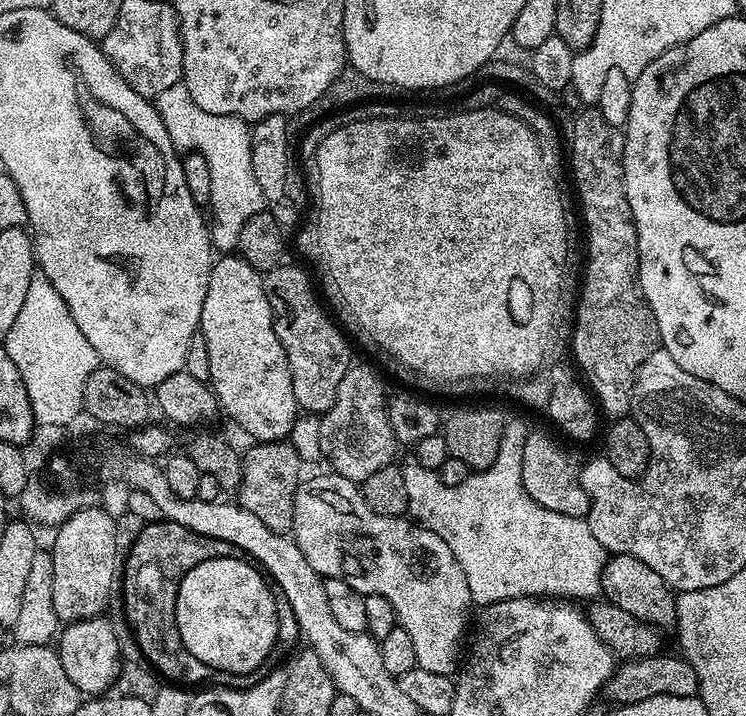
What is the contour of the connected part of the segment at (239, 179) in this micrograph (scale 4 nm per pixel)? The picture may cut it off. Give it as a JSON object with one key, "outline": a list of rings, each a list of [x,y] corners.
{"outline":[[[183,82],[174,86],[166,86],[162,94],[154,98],[158,114],[162,118],[162,126],[166,126],[166,134],[170,134],[170,142],[184,154],[198,154],[210,166],[210,235],[212,247],[217,253],[232,254],[240,247],[242,226],[254,218],[254,214],[265,211],[264,195],[258,190],[258,182],[254,178],[252,169],[252,134],[247,120],[240,120],[236,116],[223,116],[222,114],[206,114],[194,98],[190,98],[190,90],[186,90]]]}

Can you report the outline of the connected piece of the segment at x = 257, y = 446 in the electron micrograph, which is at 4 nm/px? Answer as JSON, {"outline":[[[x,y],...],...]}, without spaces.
{"outline":[[[287,439],[256,442],[251,446],[253,448],[248,453],[245,451],[242,456],[244,469],[238,489],[238,495],[240,495],[238,503],[241,508],[245,508],[250,514],[254,514],[254,518],[258,518],[272,532],[291,533],[292,523],[294,522],[294,494],[302,480],[302,475],[300,476],[302,463],[299,454]]]}

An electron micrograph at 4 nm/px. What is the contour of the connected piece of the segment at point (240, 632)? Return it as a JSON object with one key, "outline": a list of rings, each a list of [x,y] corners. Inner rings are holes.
{"outline":[[[238,557],[212,558],[198,562],[181,578],[176,595],[176,628],[186,650],[213,673],[259,673],[280,632],[276,600],[273,585],[255,563]]]}

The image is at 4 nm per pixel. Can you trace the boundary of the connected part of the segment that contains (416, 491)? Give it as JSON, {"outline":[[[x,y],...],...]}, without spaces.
{"outline":[[[509,419],[498,446],[498,458],[494,458],[488,468],[469,474],[462,486],[446,486],[446,482],[440,480],[439,472],[431,472],[415,462],[405,463],[402,467],[408,499],[407,515],[420,527],[438,534],[438,538],[450,546],[454,558],[458,558],[458,566],[462,566],[462,574],[466,574],[466,586],[470,586],[472,603],[476,606],[523,596],[591,602],[602,592],[600,579],[610,556],[604,551],[602,542],[594,538],[587,519],[570,518],[566,514],[546,510],[546,506],[538,506],[538,502],[526,494],[526,486],[522,482],[522,446],[526,446],[529,431],[530,425],[526,421]]]}

